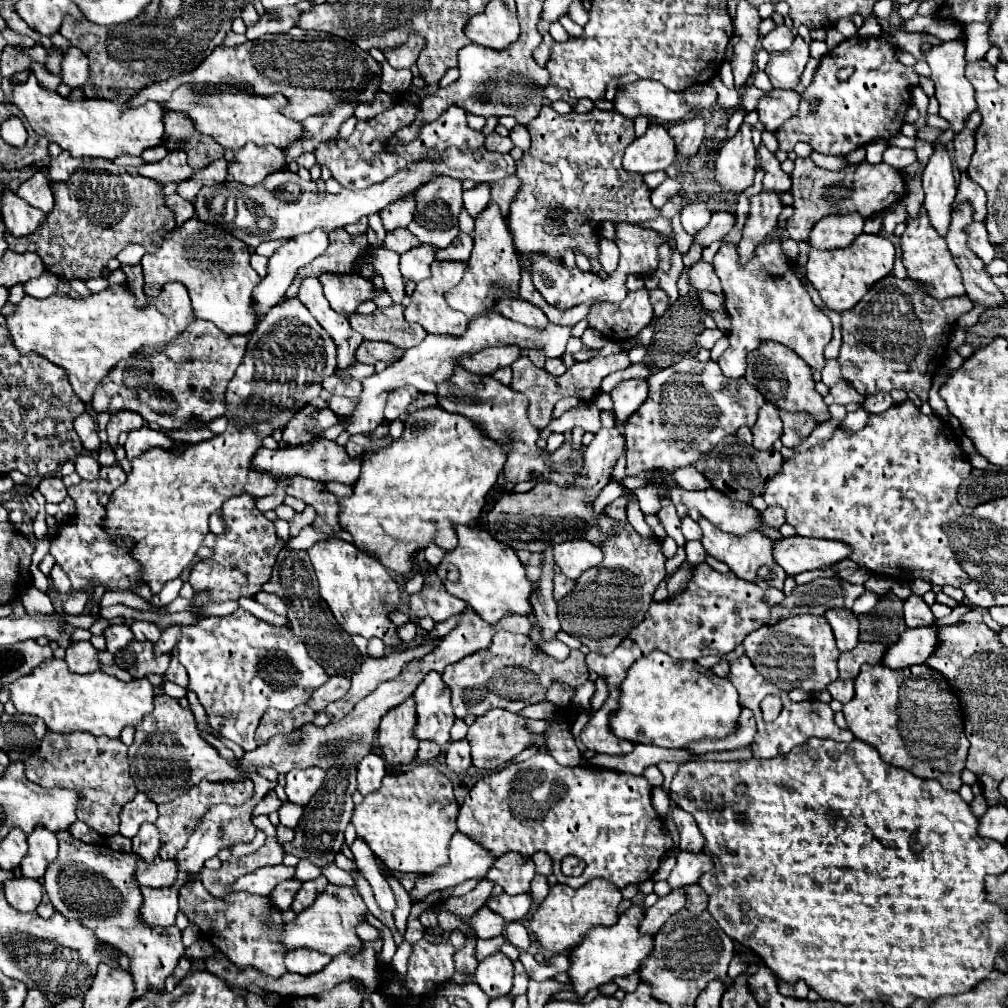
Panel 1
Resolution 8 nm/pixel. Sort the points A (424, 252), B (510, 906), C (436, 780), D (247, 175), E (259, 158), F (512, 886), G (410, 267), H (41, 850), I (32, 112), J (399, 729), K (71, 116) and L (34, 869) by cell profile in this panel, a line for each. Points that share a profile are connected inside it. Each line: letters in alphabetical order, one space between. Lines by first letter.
A G
B
C
D E
F
H L
I K
J

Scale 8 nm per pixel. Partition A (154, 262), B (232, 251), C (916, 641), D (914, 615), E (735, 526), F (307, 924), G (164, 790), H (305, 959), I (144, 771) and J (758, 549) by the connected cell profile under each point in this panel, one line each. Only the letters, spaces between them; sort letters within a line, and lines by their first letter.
A B
C
D
E
F
G I
H
J

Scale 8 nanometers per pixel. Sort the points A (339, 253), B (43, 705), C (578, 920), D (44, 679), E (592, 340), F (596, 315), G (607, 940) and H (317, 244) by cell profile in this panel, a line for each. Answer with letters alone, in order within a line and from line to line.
A
B D
C
E
F
G
H

